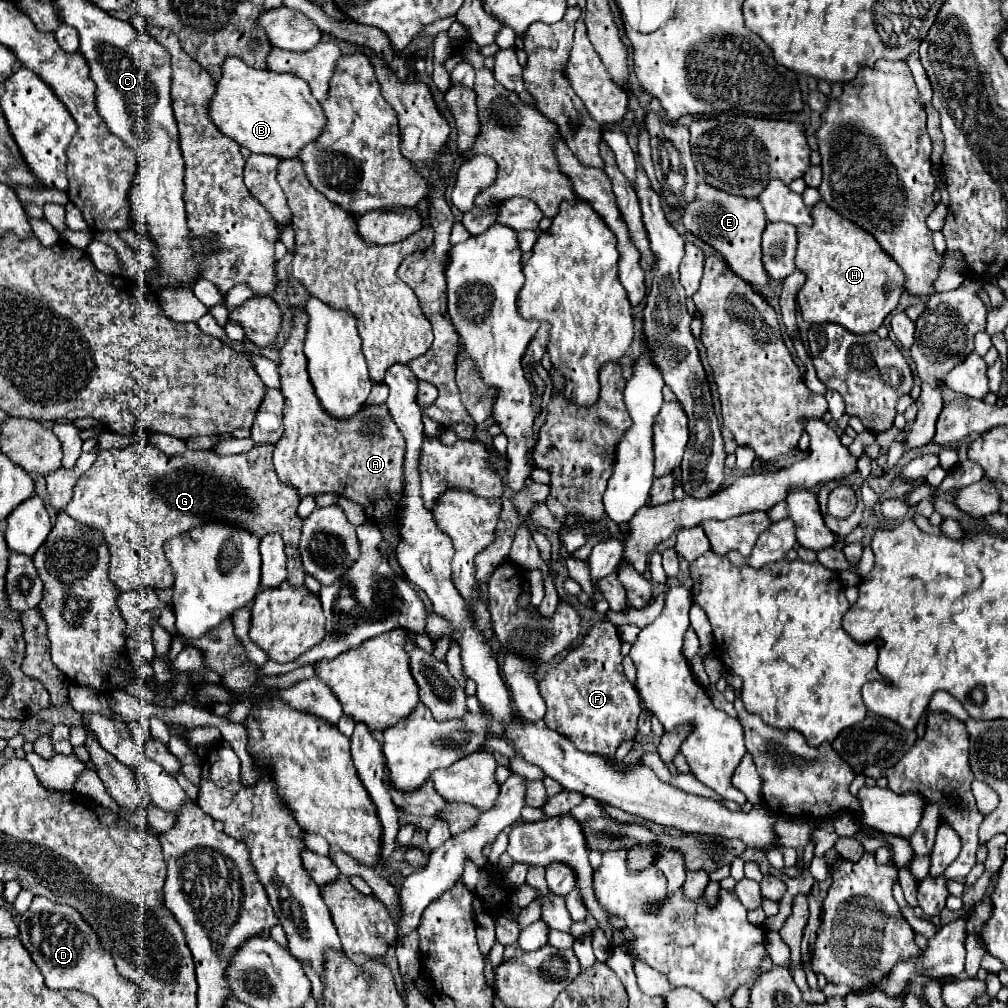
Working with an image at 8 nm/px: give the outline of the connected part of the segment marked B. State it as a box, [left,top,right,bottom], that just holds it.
[210,57,326,159]

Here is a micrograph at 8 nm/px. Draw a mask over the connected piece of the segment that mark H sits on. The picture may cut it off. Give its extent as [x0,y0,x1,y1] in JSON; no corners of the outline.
[796,201,904,333]

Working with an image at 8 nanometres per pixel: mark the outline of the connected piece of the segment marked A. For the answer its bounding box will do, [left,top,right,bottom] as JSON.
[274,313,406,525]

